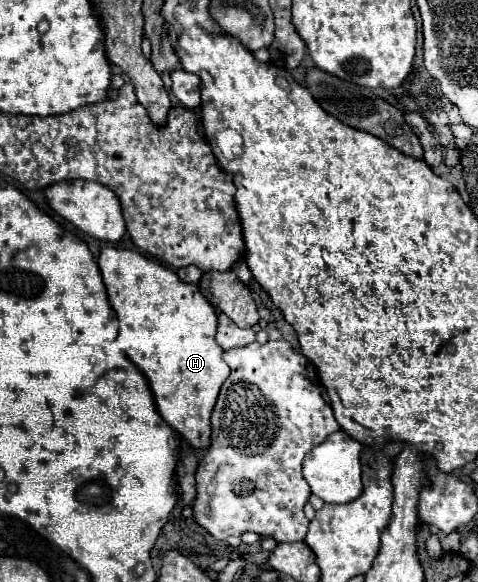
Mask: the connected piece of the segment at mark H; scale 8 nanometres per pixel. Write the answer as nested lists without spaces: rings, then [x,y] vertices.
[[[104,247],[98,267],[108,291],[108,301],[120,321],[118,347],[140,367],[154,393],[162,419],[200,449],[210,445],[210,413],[218,391],[230,373],[222,359],[224,349],[216,343],[218,315],[200,293],[198,285],[188,285],[162,263],[138,251]]]

